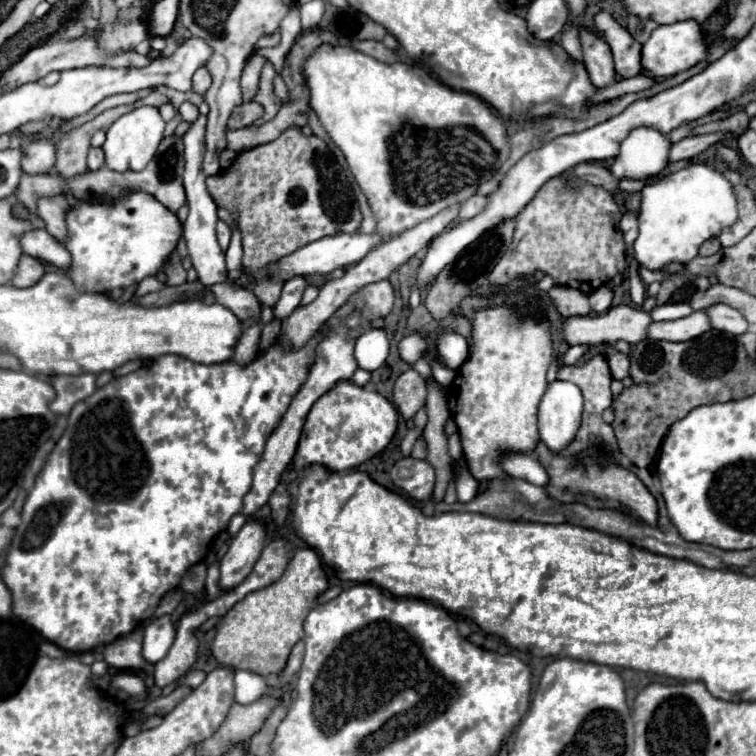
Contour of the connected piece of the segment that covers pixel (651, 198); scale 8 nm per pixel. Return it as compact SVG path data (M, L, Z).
M705 163L687 165L681 171L643 187L639 237L635 241L635 259L647 269L661 269L665 263L687 263L703 241L719 235L723 227L737 221L737 199L731 183Z

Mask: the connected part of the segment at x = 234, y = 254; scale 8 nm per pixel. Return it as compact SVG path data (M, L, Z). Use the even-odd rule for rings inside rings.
M239 229L233 231L233 237L231 237L231 245L227 249L227 271L235 271L235 267L241 265L241 233Z

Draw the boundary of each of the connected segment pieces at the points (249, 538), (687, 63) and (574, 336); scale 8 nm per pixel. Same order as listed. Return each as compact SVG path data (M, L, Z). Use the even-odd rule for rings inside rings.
M247 521L237 533L229 551L223 555L223 573L219 577L219 589L231 591L237 587L257 563L265 545L265 529L257 521Z
M687 19L687 21L679 21L673 25L659 25L649 41L643 45L643 69L659 79L659 77L669 77L675 75L679 71L685 71L693 65L697 65L699 61L705 61L709 57L709 49L705 45L705 37L703 37L703 29L697 21Z
M611 307L599 317L571 317L567 319L561 339L567 345L603 345L623 339L627 343L639 343L647 339L647 327L651 317L643 309Z

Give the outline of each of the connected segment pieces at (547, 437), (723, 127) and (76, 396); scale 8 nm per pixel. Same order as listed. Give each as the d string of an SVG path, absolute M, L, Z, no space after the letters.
M555 379L547 385L539 403L539 437L551 447L561 451L569 445L581 425L583 395L577 385Z
M739 111L723 121L713 121L713 123L707 123L707 125L701 125L697 127L693 133L697 135L703 135L703 133L715 133L715 131L725 131L725 133L735 133L735 135L743 135L747 131L747 125L749 125L749 117L745 111Z
M59 375L51 379L57 397L49 403L57 415L67 415L75 403L87 399L95 391L95 375Z

